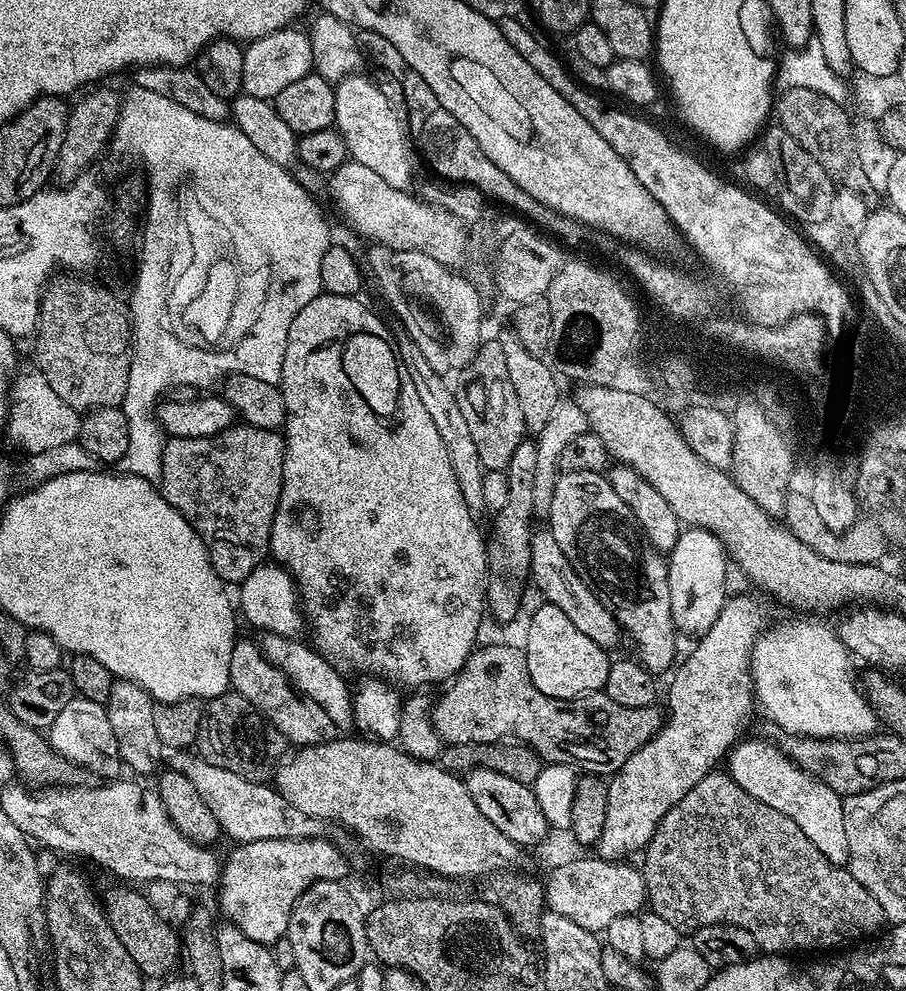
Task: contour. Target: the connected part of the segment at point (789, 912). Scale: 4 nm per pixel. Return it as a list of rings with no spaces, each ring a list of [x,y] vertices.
[[[713,770],[706,774],[698,786],[683,796],[682,802],[670,806],[664,815],[662,836],[663,832],[662,913],[670,921],[693,920],[693,925],[702,928],[711,924],[742,926],[742,930],[754,934],[757,949],[768,954],[796,954],[792,952],[803,948],[836,950],[847,940],[860,942],[875,937],[885,927],[884,911],[878,906],[878,898],[855,880],[847,867],[835,868],[831,858],[819,848],[821,845],[807,837],[794,818],[786,818],[782,810],[758,802],[758,798],[742,790],[727,771]]]

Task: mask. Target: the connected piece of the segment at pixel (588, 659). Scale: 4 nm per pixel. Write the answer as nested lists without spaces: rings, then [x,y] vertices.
[[[547,602],[541,605],[532,613],[530,638],[524,649],[531,681],[542,694],[558,700],[573,700],[576,696],[601,691],[607,680],[609,653],[598,646],[598,642],[586,638],[586,634],[558,610],[558,606]]]

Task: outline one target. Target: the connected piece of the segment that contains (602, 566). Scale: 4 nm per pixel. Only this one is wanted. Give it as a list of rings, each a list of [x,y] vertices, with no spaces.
[[[590,469],[561,471],[556,477],[546,520],[548,520],[547,527],[554,534],[554,542],[562,546],[562,554],[570,558],[574,570],[578,570],[580,577],[611,610],[612,616],[620,624],[623,635],[627,639],[629,636],[636,643],[635,655],[640,663],[653,674],[664,671],[667,673],[678,660],[678,655],[676,656],[678,633],[674,626],[674,618],[670,614],[668,562],[665,553],[659,552],[648,541],[630,506],[626,506],[626,502],[622,502],[622,498],[614,494],[614,486],[610,486],[607,475],[603,471]]]

